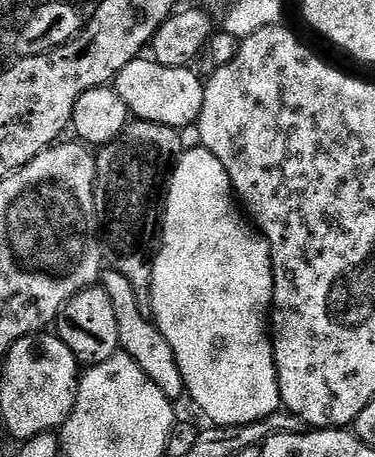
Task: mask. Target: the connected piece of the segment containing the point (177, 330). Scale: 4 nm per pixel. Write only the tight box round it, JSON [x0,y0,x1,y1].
[150,144,282,426]

